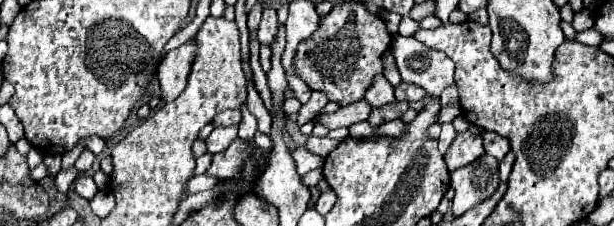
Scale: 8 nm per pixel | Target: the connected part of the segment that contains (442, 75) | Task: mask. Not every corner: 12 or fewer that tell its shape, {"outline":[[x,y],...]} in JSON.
{"outline":[[397,35],[401,79],[439,97],[455,81],[455,63],[413,37]]}

